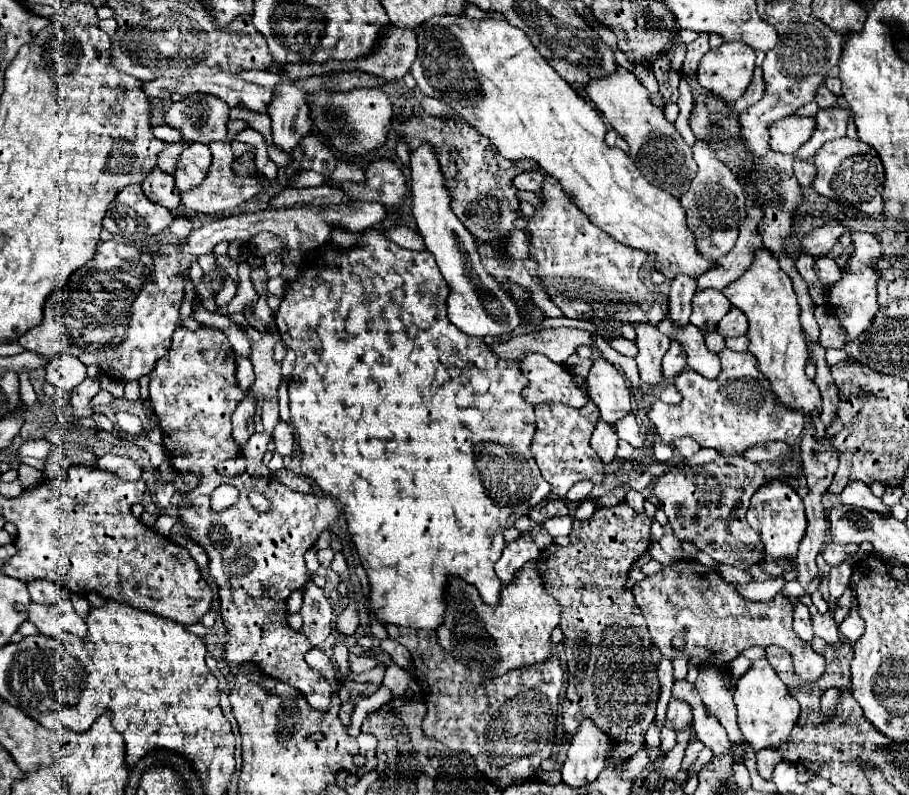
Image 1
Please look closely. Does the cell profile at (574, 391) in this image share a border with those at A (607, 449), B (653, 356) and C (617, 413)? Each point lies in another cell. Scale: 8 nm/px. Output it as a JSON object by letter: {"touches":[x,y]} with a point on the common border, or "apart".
{"A":"apart","B":"apart","C":{"touches":[587,393]}}

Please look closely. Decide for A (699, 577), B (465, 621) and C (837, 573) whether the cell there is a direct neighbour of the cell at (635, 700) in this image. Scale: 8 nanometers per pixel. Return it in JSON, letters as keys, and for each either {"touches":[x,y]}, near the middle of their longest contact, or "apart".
{"A":{"touches":[644,617]},"B":{"touches":[548,592]},"C":"apart"}

